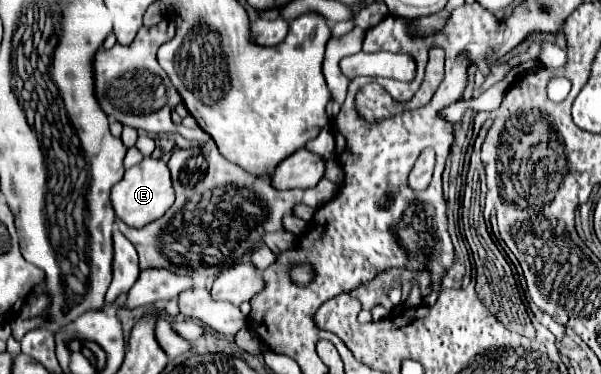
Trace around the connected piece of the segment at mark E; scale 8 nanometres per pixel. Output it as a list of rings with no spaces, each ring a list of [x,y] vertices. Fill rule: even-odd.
[[[147,157],[139,165],[125,171],[125,177],[111,189],[111,203],[115,215],[131,227],[143,227],[155,219],[159,219],[175,201],[175,191],[171,187],[169,167],[161,159]]]

